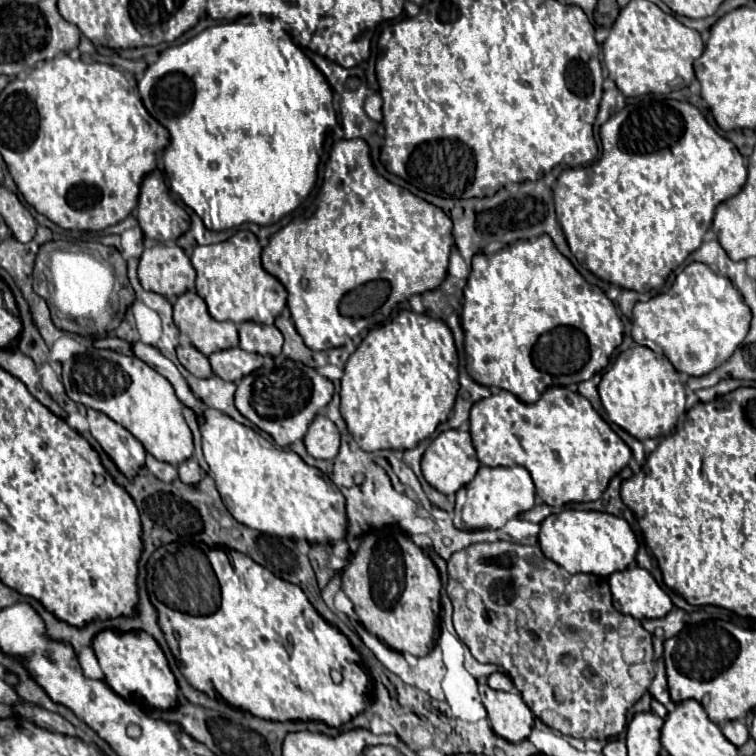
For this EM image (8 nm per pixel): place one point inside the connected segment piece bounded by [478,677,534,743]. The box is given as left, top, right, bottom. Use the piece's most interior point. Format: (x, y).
(511, 718)

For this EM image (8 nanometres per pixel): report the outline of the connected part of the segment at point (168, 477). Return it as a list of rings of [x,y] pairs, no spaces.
[[[150,453],[146,455],[146,469],[150,471],[150,473],[154,473],[160,481],[174,481],[176,477],[178,477],[178,471],[176,471],[176,467],[174,465],[170,465],[170,463],[164,463],[164,461],[158,461],[158,459],[154,459]]]

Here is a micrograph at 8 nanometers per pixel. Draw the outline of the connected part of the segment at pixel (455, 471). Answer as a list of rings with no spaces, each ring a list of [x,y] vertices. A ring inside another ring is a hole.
[[[460,429],[440,433],[422,455],[422,475],[424,475],[424,479],[444,495],[456,493],[460,487],[470,483],[474,479],[478,467],[480,467],[480,461],[476,457],[470,433],[460,431]]]

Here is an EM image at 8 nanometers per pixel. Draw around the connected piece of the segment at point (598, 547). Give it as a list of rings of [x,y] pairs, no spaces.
[[[562,511],[560,515],[550,515],[540,523],[540,533],[538,533],[538,543],[542,553],[552,559],[554,563],[558,563],[560,567],[564,567],[568,573],[592,573],[592,575],[600,575],[600,577],[608,577],[614,571],[624,571],[630,563],[634,563],[636,559],[636,537],[630,529],[630,525],[616,515],[610,513],[600,513],[600,511]]]

